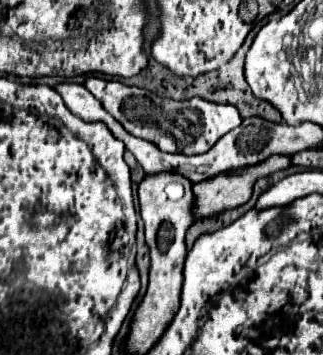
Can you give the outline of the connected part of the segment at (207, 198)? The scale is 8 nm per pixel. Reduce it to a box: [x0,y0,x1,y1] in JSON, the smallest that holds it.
[193,156,289,220]

